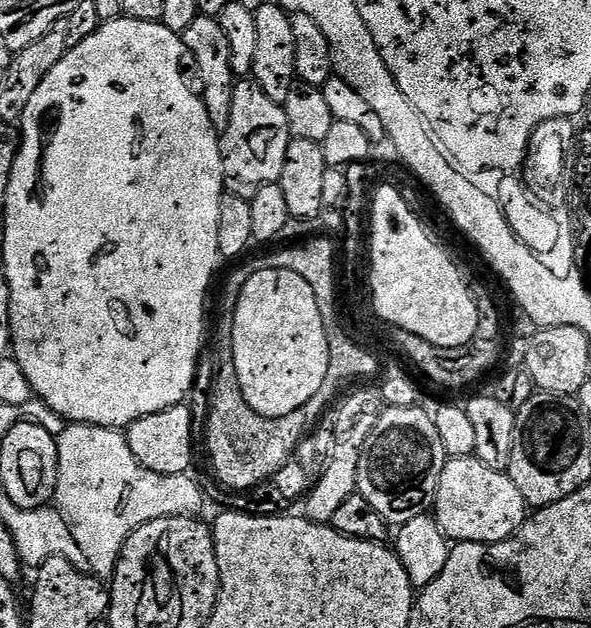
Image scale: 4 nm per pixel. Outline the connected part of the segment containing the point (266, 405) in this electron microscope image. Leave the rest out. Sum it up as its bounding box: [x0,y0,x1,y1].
[234,268,328,417]

